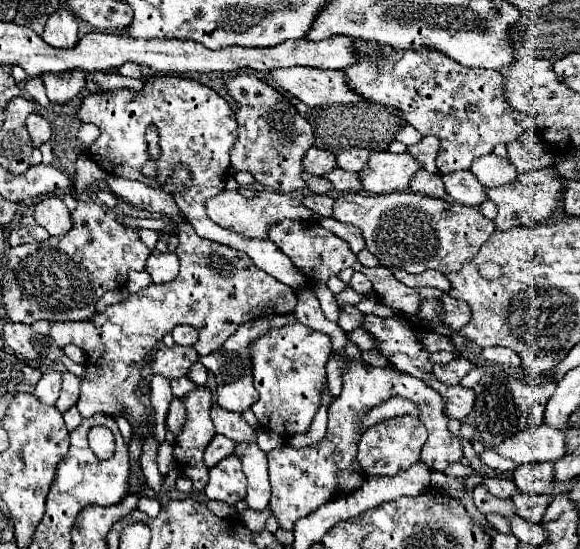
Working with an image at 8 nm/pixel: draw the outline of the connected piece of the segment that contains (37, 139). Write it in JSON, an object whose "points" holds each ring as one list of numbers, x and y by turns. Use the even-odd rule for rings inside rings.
{"points":[[40,116,40,122,38,124,28,124,28,132,30,132,30,138,34,142,34,148,40,148,52,136,50,122,44,116]]}

